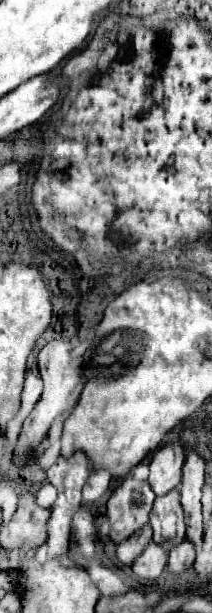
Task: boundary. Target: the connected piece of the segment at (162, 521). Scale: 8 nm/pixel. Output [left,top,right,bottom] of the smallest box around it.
[150,490,186,552]

